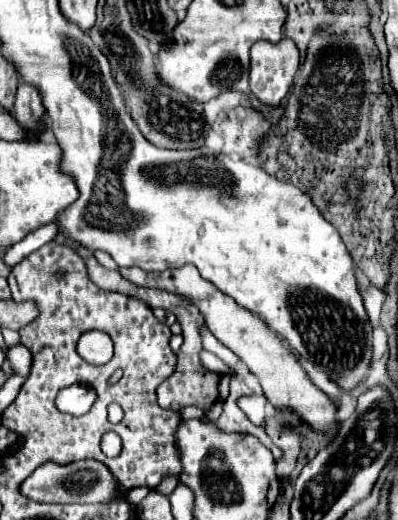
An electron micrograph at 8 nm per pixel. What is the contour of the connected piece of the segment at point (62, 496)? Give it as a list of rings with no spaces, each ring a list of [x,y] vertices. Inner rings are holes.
[[[94,459],[76,461],[70,465],[46,461],[22,483],[22,495],[44,503],[110,503],[118,497],[118,485],[114,483],[116,481],[108,467]]]

